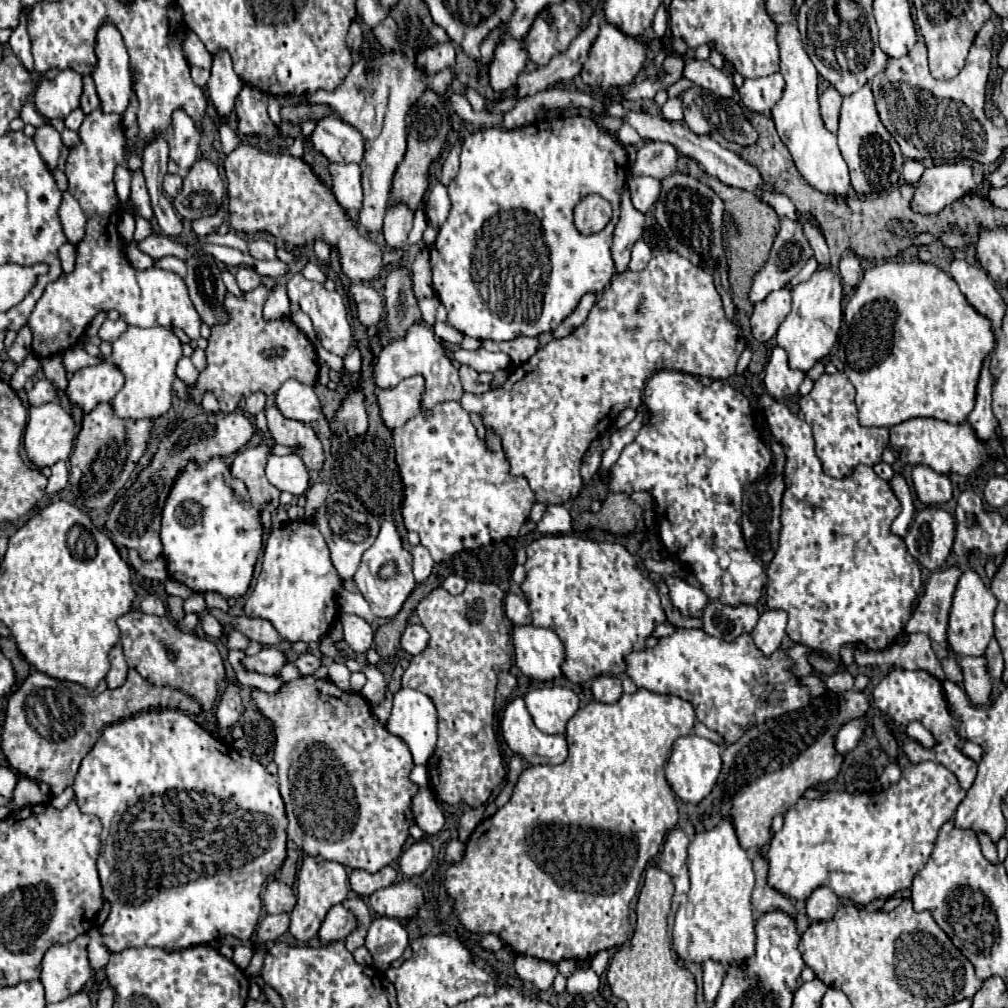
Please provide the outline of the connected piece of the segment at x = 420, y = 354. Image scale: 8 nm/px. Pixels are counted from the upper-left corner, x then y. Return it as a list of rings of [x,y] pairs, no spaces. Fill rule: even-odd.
[[[420,323],[410,327],[410,331],[406,331],[404,337],[388,341],[386,347],[382,349],[382,353],[376,357],[376,365],[374,365],[376,385],[380,389],[396,387],[404,377],[412,377],[418,373],[422,373],[426,379],[426,391],[424,391],[422,403],[420,403],[422,411],[434,407],[440,401],[455,400],[459,402],[461,400],[464,390],[458,370],[455,369],[452,361],[444,355],[444,347],[440,341],[436,341],[434,331],[426,325],[420,325]]]

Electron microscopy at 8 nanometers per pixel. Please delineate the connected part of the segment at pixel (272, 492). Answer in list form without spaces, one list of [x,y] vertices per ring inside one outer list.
[[[256,445],[240,451],[230,469],[232,475],[242,479],[250,491],[250,501],[258,511],[276,511],[278,509],[278,497],[280,491],[268,483],[266,479],[266,459],[272,455],[272,449],[268,445]]]

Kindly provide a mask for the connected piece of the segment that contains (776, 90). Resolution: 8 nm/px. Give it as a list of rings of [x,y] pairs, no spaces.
[[[776,71],[766,77],[758,79],[746,79],[744,85],[738,89],[742,103],[756,113],[768,113],[774,103],[780,99],[784,89],[784,79],[782,73]]]

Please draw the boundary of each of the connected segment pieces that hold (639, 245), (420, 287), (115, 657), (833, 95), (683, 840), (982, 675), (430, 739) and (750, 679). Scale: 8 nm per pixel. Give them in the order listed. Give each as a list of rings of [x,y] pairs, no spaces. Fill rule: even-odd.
[[[636,241],[632,247],[632,261],[628,265],[630,271],[642,271],[646,263],[652,259],[652,251],[644,241]]]
[[[420,249],[416,253],[416,259],[412,263],[412,283],[414,283],[414,295],[416,297],[432,297],[432,271],[428,263],[426,249]]]
[[[120,643],[110,649],[108,659],[110,659],[110,671],[106,675],[106,681],[108,681],[110,689],[116,689],[126,681],[126,673],[128,673],[128,665],[126,665],[126,659],[124,659]]]
[[[828,87],[820,95],[820,113],[822,113],[826,129],[830,129],[832,133],[838,131],[838,109],[840,109],[840,101],[842,101],[842,95],[834,87]]]
[[[672,829],[666,837],[664,849],[658,859],[658,867],[672,877],[676,885],[676,893],[686,893],[690,889],[688,867],[686,867],[688,843],[690,843],[690,837],[682,829]]]
[[[954,657],[962,669],[964,687],[971,703],[978,707],[987,705],[990,702],[993,681],[986,675],[986,661],[982,657]]]
[[[400,689],[386,729],[408,743],[416,765],[428,763],[436,747],[436,709],[424,693]]]
[[[676,629],[672,635],[658,639],[656,647],[642,649],[626,655],[626,675],[636,683],[636,687],[644,687],[654,693],[678,695],[694,705],[696,717],[708,729],[718,731],[728,743],[738,741],[744,735],[744,729],[768,719],[782,715],[786,711],[802,709],[810,703],[810,695],[806,687],[798,685],[798,679],[790,673],[792,661],[786,657],[782,649],[764,657],[756,651],[756,645],[750,635],[740,635],[736,641],[726,643],[700,629]]]

